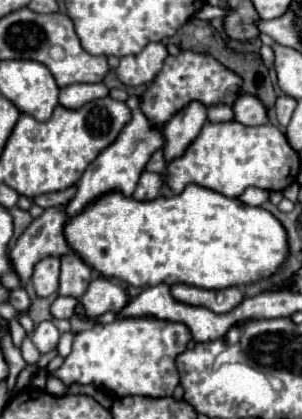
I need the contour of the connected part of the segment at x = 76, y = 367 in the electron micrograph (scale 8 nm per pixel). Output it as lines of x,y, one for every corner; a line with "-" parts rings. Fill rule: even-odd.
123,317
113,323
95,323
91,329
75,333
73,351
57,371
37,375
31,385
45,389
49,375
55,375
67,387
73,383
93,383
119,399
127,395
171,397
179,385
175,357
185,351
189,341
191,331
183,323
161,321
157,317

